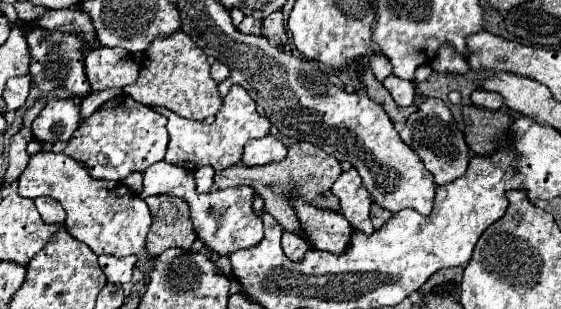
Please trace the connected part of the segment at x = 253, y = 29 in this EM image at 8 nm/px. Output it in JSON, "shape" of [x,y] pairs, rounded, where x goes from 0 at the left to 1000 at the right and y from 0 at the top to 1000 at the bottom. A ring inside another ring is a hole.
{"shape":[[[435,55],[435,68],[424,81],[424,100],[442,107],[442,113],[463,113],[463,87],[467,87],[467,68],[453,55]]]}

